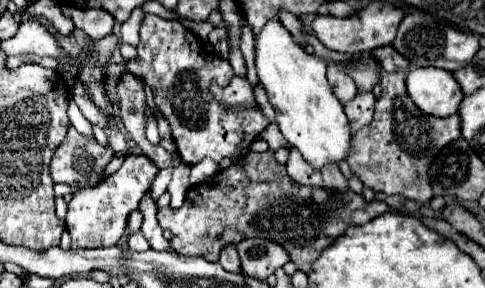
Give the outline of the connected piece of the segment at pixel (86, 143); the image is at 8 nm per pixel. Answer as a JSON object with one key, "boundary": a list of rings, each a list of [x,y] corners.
{"boundary":[[[75,127],[69,129],[65,141],[55,149],[53,161],[51,161],[51,177],[55,183],[67,183],[75,187],[85,187],[85,185],[97,185],[103,177],[101,171],[103,167],[113,159],[113,149],[99,145],[95,139],[87,139],[81,133],[77,133]]]}

